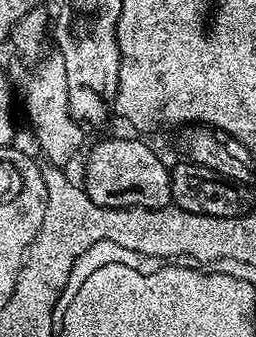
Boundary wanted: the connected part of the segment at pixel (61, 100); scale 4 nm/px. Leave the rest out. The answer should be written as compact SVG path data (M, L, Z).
M56 55L44 60L36 73L26 85L24 99L28 109L28 121L36 137L36 141L43 153L45 160L58 168L67 168L69 162L75 157L78 147L84 141L85 131L73 120L69 113L68 81L64 70L64 63Z

